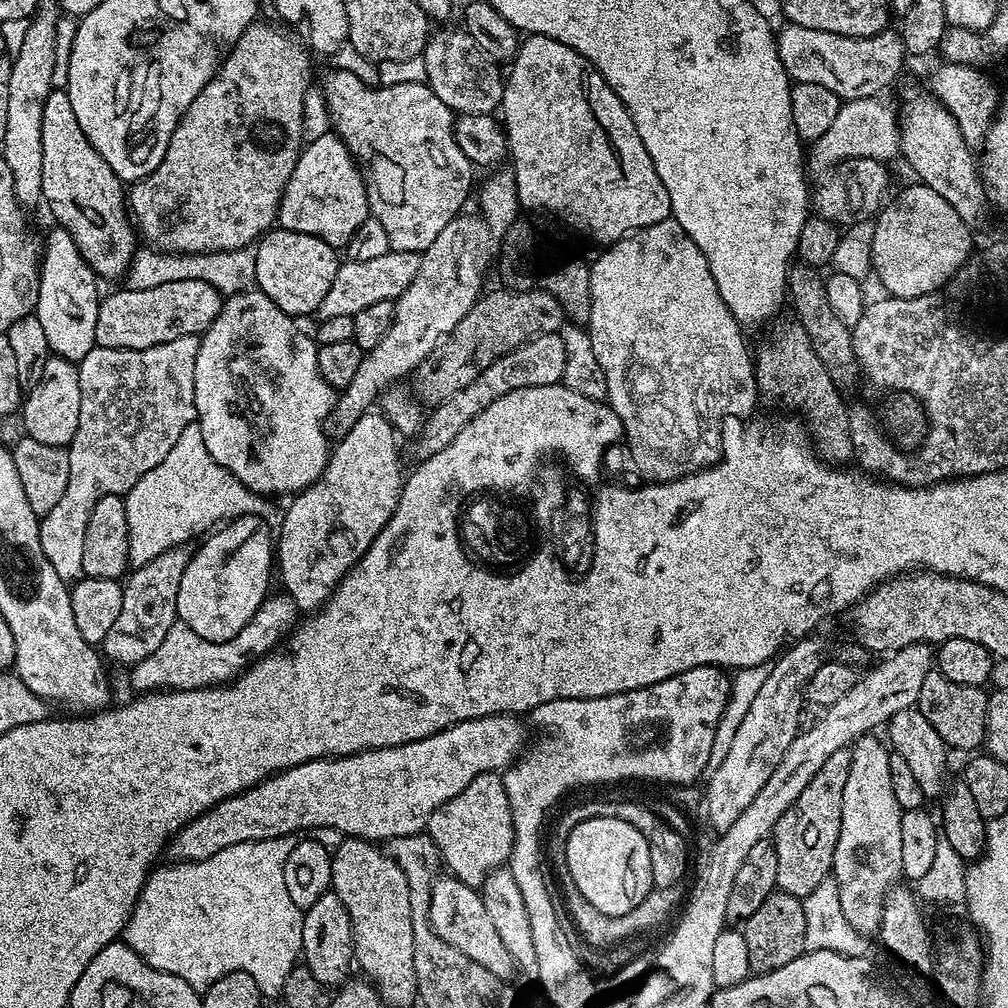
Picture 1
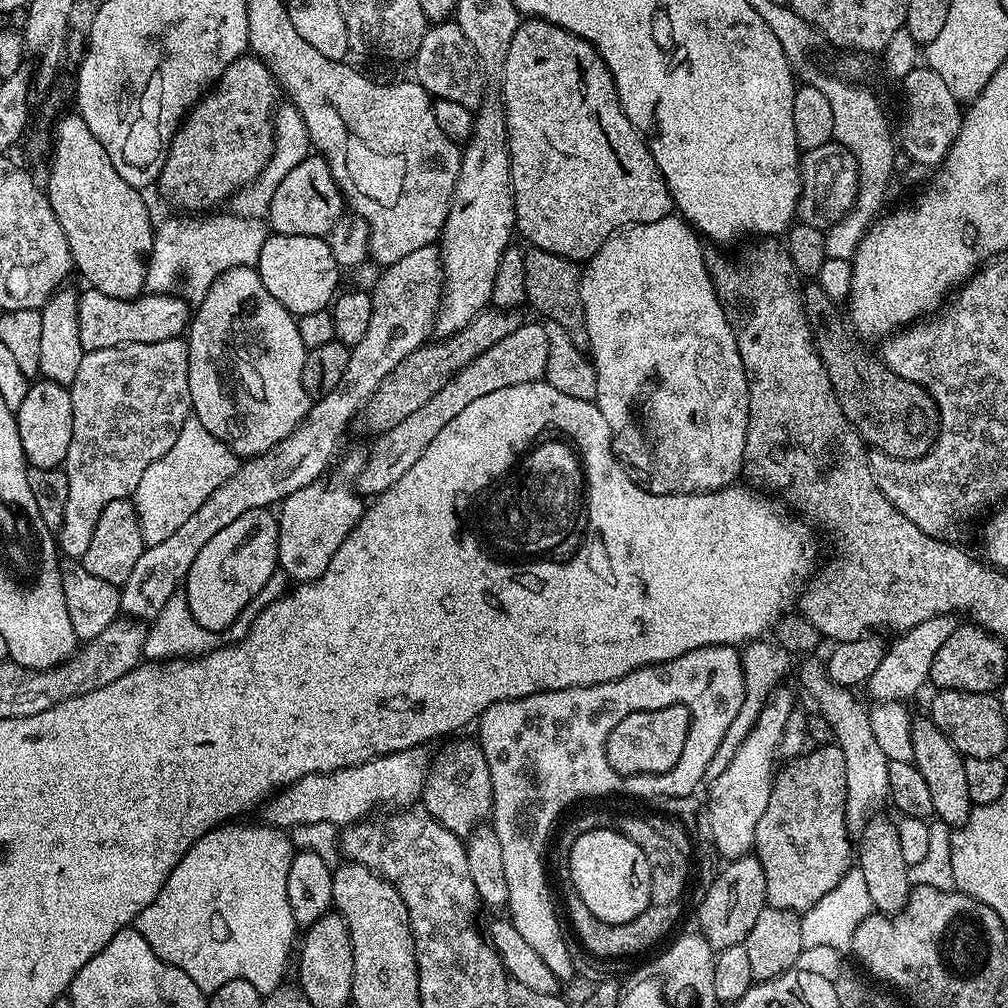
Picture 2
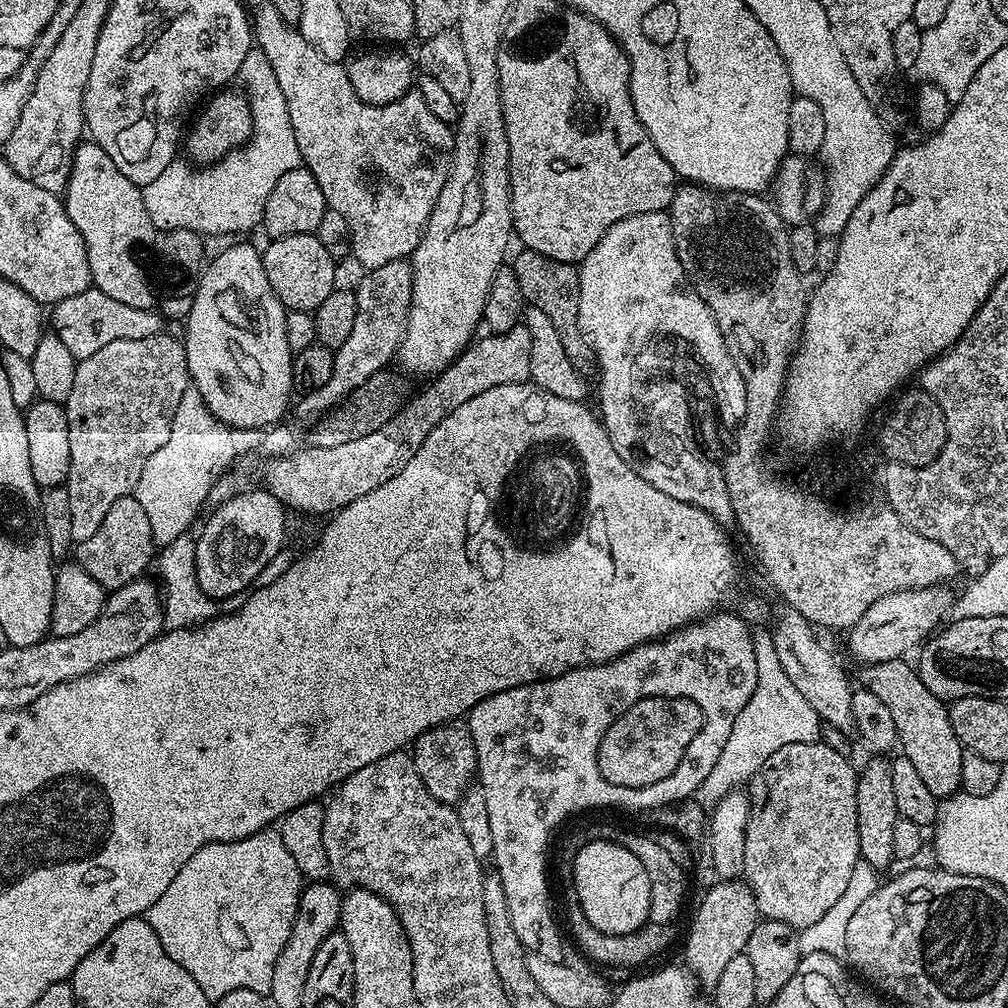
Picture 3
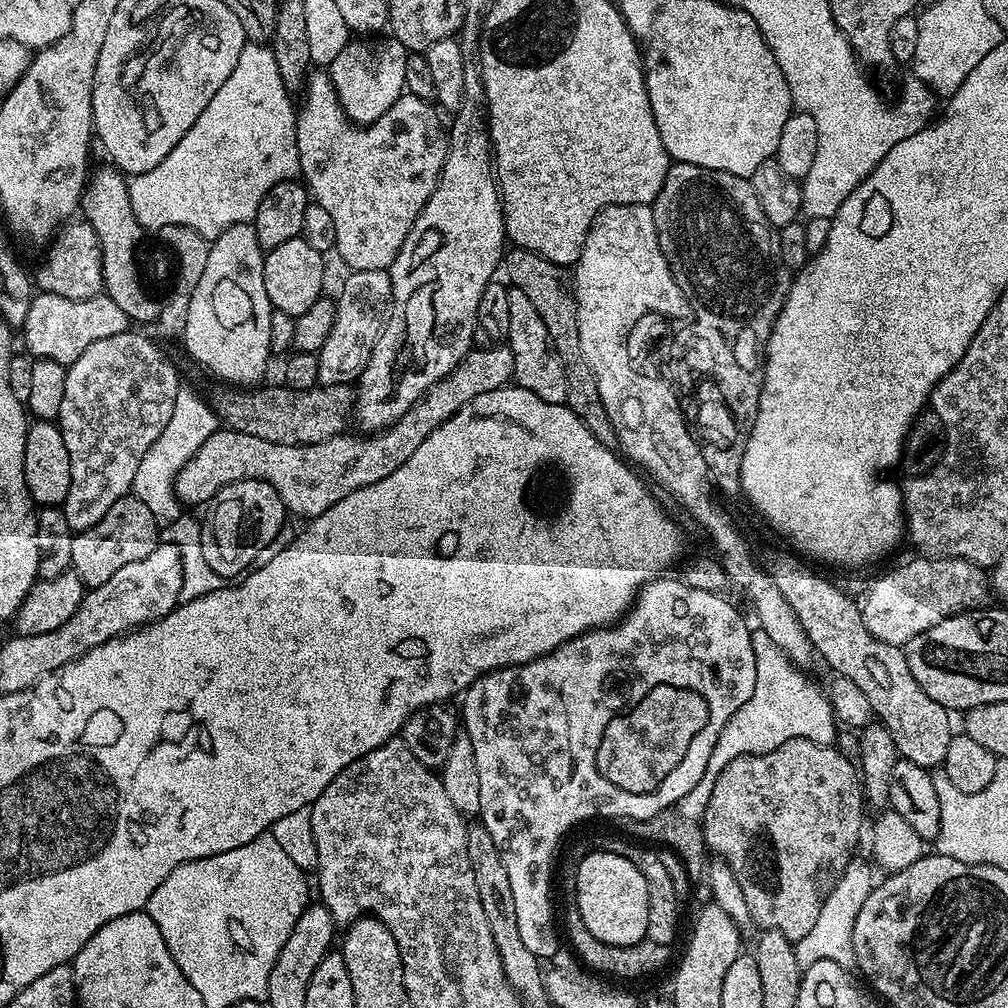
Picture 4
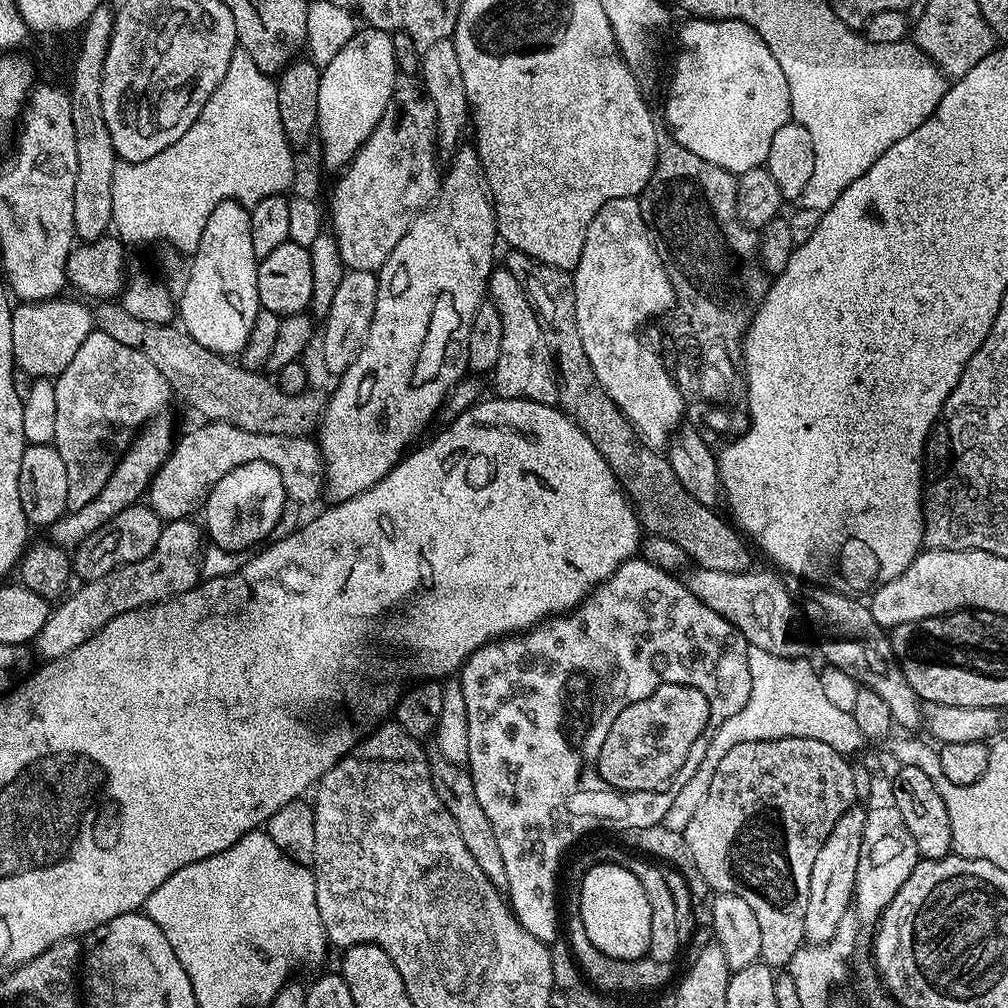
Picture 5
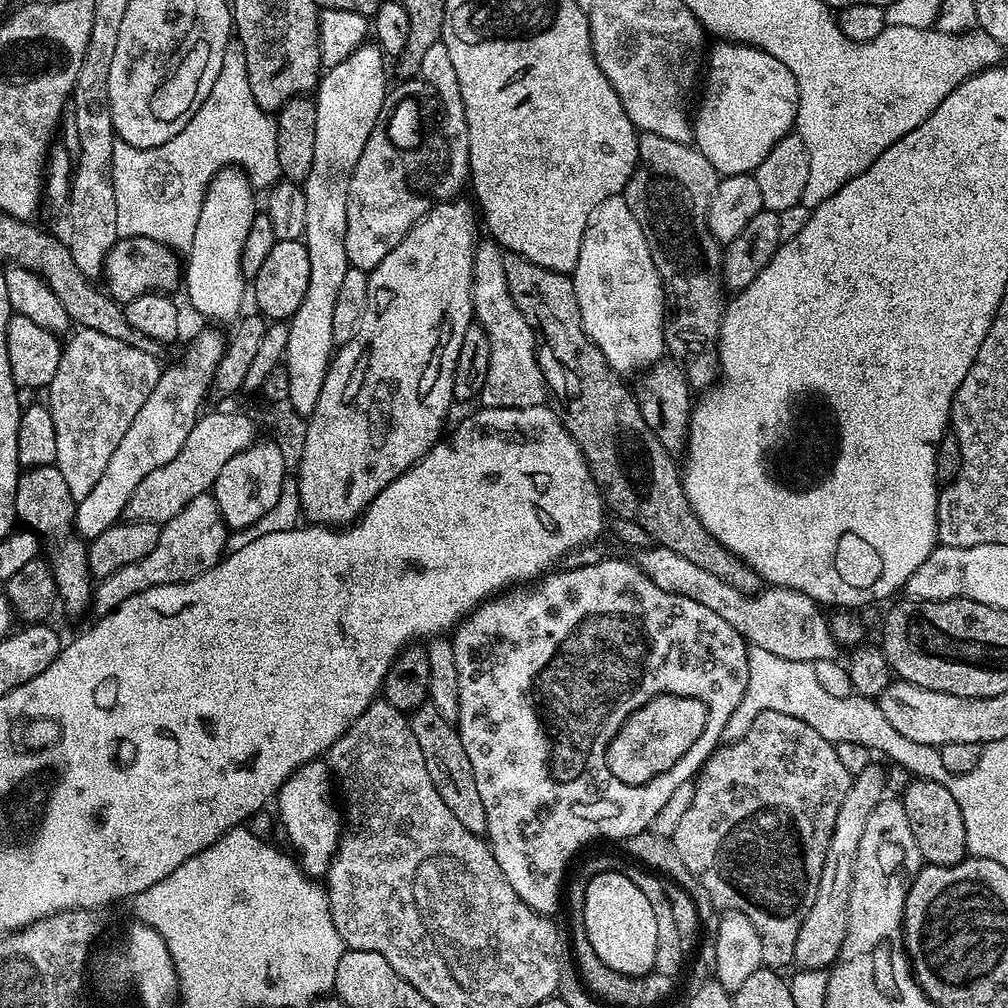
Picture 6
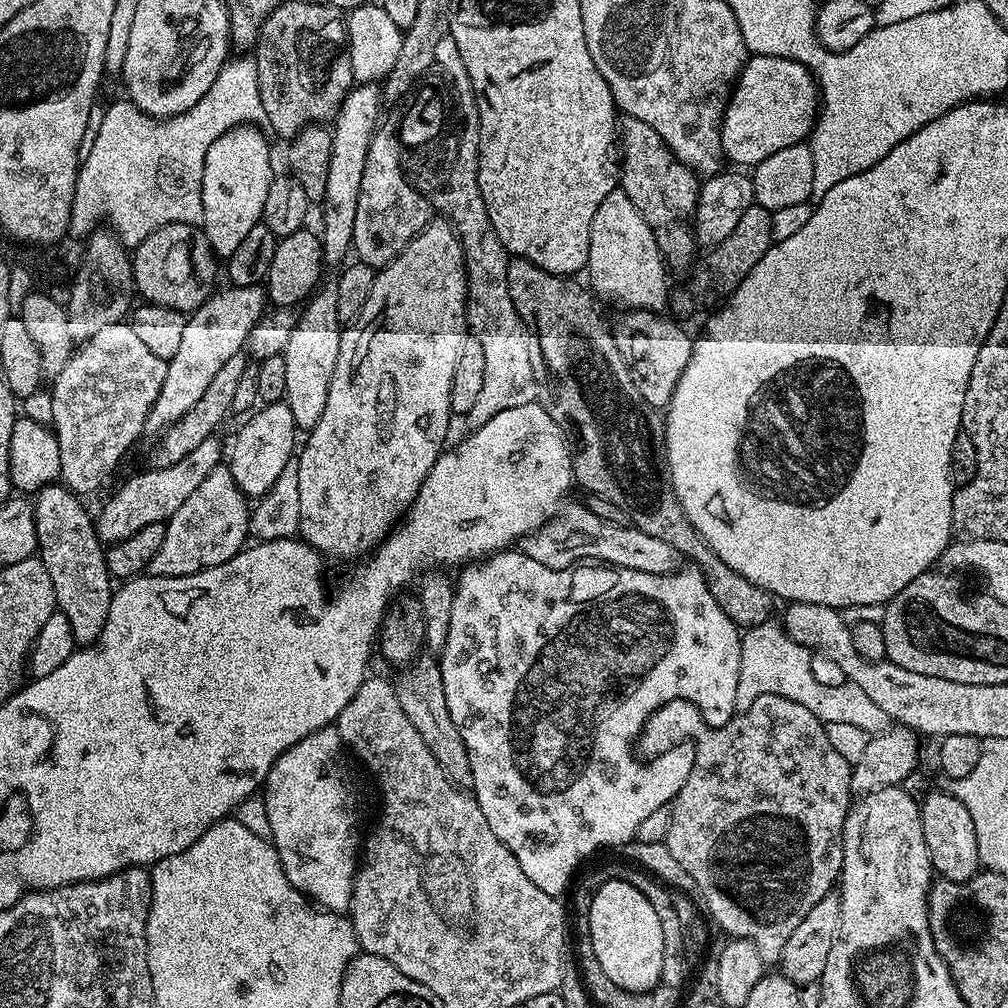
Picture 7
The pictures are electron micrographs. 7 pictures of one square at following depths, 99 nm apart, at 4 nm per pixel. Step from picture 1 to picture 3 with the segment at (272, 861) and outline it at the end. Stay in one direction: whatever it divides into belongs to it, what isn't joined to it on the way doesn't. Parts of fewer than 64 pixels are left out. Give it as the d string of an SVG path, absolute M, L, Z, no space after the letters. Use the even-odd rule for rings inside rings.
M269 826L250 834L250 838L202 846L202 850L174 874L174 882L170 882L162 898L148 908L146 919L154 934L158 934L162 950L191 974L209 1001L230 994L230 990L243 988L258 990L258 994L267 997L273 981L274 962L290 937L303 888L304 877L293 855L286 850L279 831Z

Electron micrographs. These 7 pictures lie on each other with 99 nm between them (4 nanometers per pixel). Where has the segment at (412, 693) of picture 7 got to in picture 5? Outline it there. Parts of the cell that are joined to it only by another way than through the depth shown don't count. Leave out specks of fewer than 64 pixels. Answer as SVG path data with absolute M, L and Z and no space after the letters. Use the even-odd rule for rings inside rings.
M439 754L433 755L430 760L432 770L432 781L434 790L438 798L442 798L442 806L450 810L450 818L458 826L458 834L462 834L462 842L466 845L466 850L474 857L474 862L482 866L482 874L490 878L490 882L495 888L507 889L506 865L502 862L502 850L498 846L498 838L494 834L494 826L490 826L490 818L486 818L482 805L478 803L478 794L474 790L472 774L467 767L455 764Z

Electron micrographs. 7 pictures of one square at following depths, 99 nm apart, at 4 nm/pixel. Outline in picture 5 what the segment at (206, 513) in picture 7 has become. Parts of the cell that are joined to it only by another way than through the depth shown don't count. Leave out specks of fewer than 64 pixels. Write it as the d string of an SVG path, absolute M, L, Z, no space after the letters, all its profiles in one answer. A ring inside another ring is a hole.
M188 518L167 521L158 534L158 546L154 546L146 558L122 566L97 580L81 583L76 593L73 591L65 595L51 609L46 626L42 626L36 635L35 651L40 651L45 661L62 658L70 654L70 650L78 650L82 642L98 634L98 630L102 630L102 626L106 626L106 622L118 614L144 608L147 604L158 604L161 600L168 600L201 583L202 532L192 522Z

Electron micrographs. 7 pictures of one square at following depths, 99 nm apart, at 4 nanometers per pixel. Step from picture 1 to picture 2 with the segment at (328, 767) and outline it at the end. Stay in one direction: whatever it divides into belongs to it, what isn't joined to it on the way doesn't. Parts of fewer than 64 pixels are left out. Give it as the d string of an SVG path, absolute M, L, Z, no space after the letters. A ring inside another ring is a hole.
M424 746L411 748L389 756L379 756L353 768L303 776L298 782L288 785L263 801L263 823L267 827L281 830L291 830L302 823L318 822L347 826L371 817L380 809L407 809L421 799L424 780L430 767L428 750Z

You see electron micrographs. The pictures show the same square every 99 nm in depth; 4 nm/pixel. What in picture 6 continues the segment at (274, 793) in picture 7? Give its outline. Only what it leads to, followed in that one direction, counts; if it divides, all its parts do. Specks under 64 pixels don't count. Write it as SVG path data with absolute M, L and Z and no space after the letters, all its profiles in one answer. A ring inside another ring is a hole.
M317 758L294 770L294 774L286 778L274 797L274 805L280 811L279 827L284 827L292 843L291 851L298 857L301 870L312 878L320 878L327 873L332 857L336 855L336 845L340 842L342 816L338 808L336 812L332 805L332 792L334 796L334 780L330 769L323 759Z

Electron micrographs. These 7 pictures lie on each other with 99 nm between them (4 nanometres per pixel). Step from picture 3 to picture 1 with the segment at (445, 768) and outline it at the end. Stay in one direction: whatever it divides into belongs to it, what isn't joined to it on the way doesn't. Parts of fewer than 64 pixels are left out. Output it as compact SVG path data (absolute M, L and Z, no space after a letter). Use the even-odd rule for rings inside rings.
M480 772L460 794L430 814L426 834L440 852L443 867L466 886L479 889L494 869L507 865L514 846L514 822L510 818L510 798L506 798L503 775L500 772Z

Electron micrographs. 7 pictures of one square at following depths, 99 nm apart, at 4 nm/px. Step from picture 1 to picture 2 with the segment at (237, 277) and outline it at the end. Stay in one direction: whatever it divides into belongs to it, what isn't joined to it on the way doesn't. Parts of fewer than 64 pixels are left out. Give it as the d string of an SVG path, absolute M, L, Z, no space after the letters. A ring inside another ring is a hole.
M233 213L184 214L181 220L155 225L152 251L146 257L144 287L152 294L176 294L189 305L202 302L210 286L230 268L255 267L270 229L262 219L244 219Z

